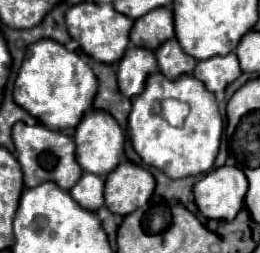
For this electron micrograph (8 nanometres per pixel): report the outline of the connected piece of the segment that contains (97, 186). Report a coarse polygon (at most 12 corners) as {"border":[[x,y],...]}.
{"border":[[82,174],[70,196],[96,212],[104,206],[104,178]]}

